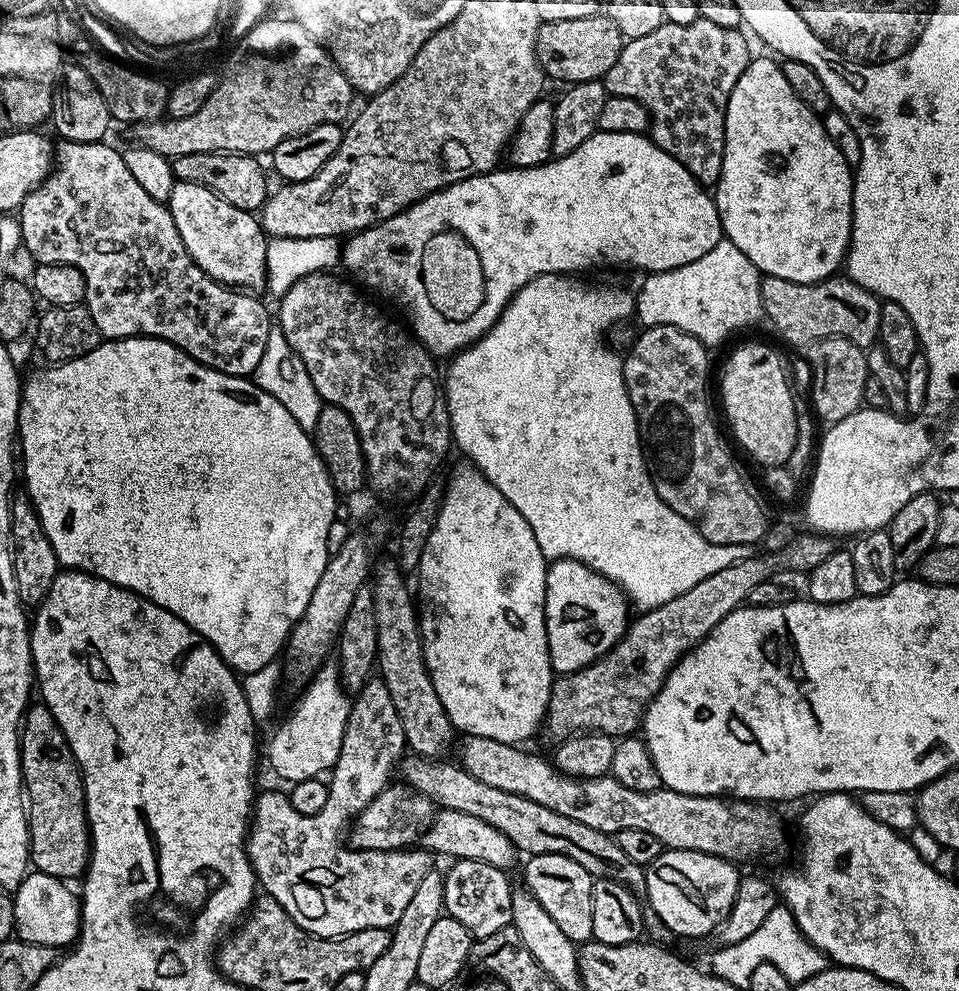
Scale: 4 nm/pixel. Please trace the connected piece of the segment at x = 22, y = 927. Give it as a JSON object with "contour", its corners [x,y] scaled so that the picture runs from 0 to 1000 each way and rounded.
{"contour":[[[32,879],[15,898],[16,943],[18,948],[69,957],[78,952],[83,938],[83,908],[68,889],[56,883]]]}

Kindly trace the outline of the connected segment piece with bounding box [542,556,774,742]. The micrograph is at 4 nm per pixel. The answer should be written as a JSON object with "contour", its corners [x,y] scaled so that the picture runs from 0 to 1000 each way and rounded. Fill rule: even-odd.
{"contour":[[[780,561],[777,563],[770,563],[765,567],[765,571],[756,571],[754,575],[748,575],[747,578],[740,579],[740,583],[732,583],[732,587],[728,587],[728,591],[719,591],[719,595],[715,595],[715,599],[707,599],[707,603],[699,603],[699,607],[694,607],[685,614],[678,614],[666,619],[667,623],[660,625],[656,629],[654,638],[651,639],[650,644],[644,647],[634,659],[627,666],[620,666],[615,672],[611,672],[602,678],[590,678],[581,681],[576,687],[576,695],[574,696],[574,708],[571,709],[571,718],[567,723],[565,732],[566,738],[571,738],[577,743],[580,749],[591,747],[597,741],[607,739],[629,739],[631,743],[645,745],[648,743],[658,743],[668,734],[672,718],[676,714],[676,709],[684,703],[686,696],[692,691],[692,685],[696,684],[697,678],[703,671],[713,663],[714,658],[722,657],[731,646],[734,646],[739,640],[740,636],[745,636],[745,632],[749,632],[749,628],[753,628],[757,624],[757,620],[761,620],[766,614],[773,613],[780,604],[780,597],[786,594],[786,591],[797,586],[804,586],[807,579],[805,579],[805,565],[801,561]]]}

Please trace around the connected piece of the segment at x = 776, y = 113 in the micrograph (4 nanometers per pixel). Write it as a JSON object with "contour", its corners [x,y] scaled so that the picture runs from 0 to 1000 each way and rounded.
{"contour":[[[801,57],[781,60],[761,95],[755,124],[753,176],[745,187],[747,211],[754,237],[782,260],[794,276],[820,281],[820,285],[851,287],[873,277],[884,256],[891,170],[882,163],[865,135],[861,135],[858,120],[828,95],[813,65]]]}

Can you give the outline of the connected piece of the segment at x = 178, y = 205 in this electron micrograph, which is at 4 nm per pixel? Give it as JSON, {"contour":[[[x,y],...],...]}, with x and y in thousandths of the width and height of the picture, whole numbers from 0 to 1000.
{"contour":[[[189,182],[184,183],[174,208],[198,260],[202,260],[205,268],[219,276],[219,281],[247,293],[276,290],[281,239],[264,215],[240,208],[240,204],[227,200],[227,196],[223,196],[223,192],[215,192],[215,188],[202,188],[202,184]]]}

